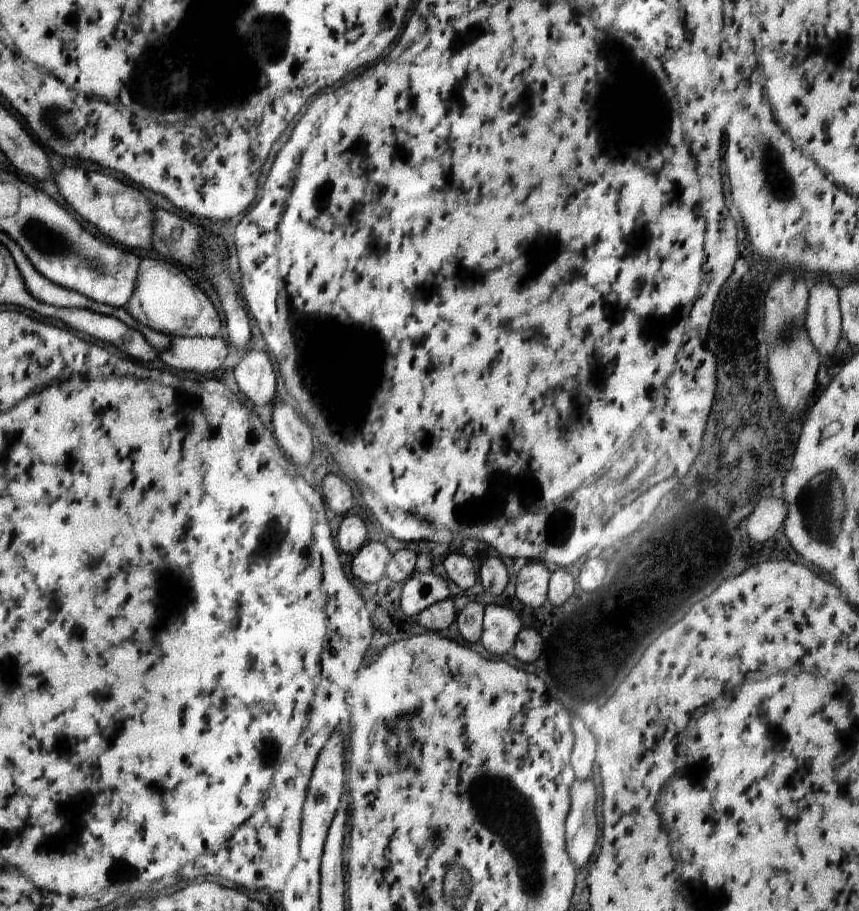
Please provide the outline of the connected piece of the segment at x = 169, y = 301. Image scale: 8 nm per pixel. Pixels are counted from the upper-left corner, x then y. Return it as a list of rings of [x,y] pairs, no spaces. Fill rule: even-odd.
[[[144,258],[140,261],[135,292],[126,306],[127,311],[137,321],[155,329],[156,332],[167,333],[168,336],[187,337],[190,336],[190,328],[200,308],[208,308],[208,336],[218,336],[220,317],[217,310],[204,292],[198,286],[194,286],[194,282],[182,270],[178,270],[170,262],[156,258]]]

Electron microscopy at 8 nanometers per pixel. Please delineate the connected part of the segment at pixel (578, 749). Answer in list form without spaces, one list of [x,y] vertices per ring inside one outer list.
[[[572,718],[572,732],[574,732],[574,746],[570,755],[570,764],[576,772],[578,780],[586,780],[592,774],[594,764],[594,752],[596,752],[596,740],[592,732],[584,726],[580,718]]]

